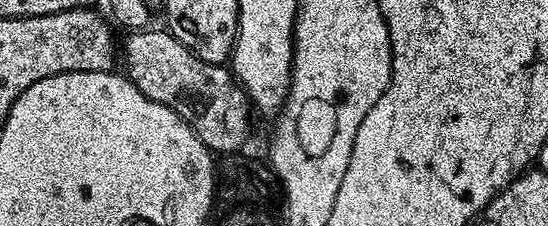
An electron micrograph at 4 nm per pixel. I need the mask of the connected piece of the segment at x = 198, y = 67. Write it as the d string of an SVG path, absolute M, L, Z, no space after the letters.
M152 29L132 30L127 36L128 39L121 43L121 63L124 63L125 74L131 80L131 84L145 97L173 109L177 117L181 117L201 137L201 141L212 153L219 151L235 151L247 139L247 134L251 131L251 115L253 108L251 100L247 98L247 92L239 85L239 80L231 74L226 66L201 61L177 37L173 37L170 31L160 29L160 31L151 31Z

